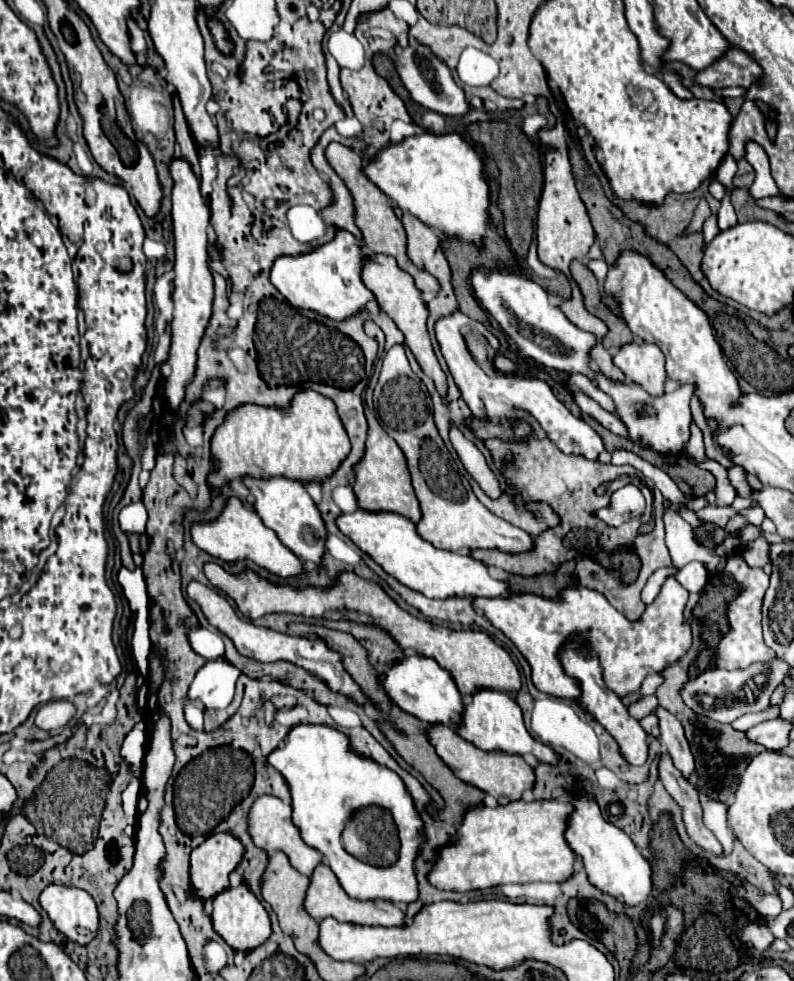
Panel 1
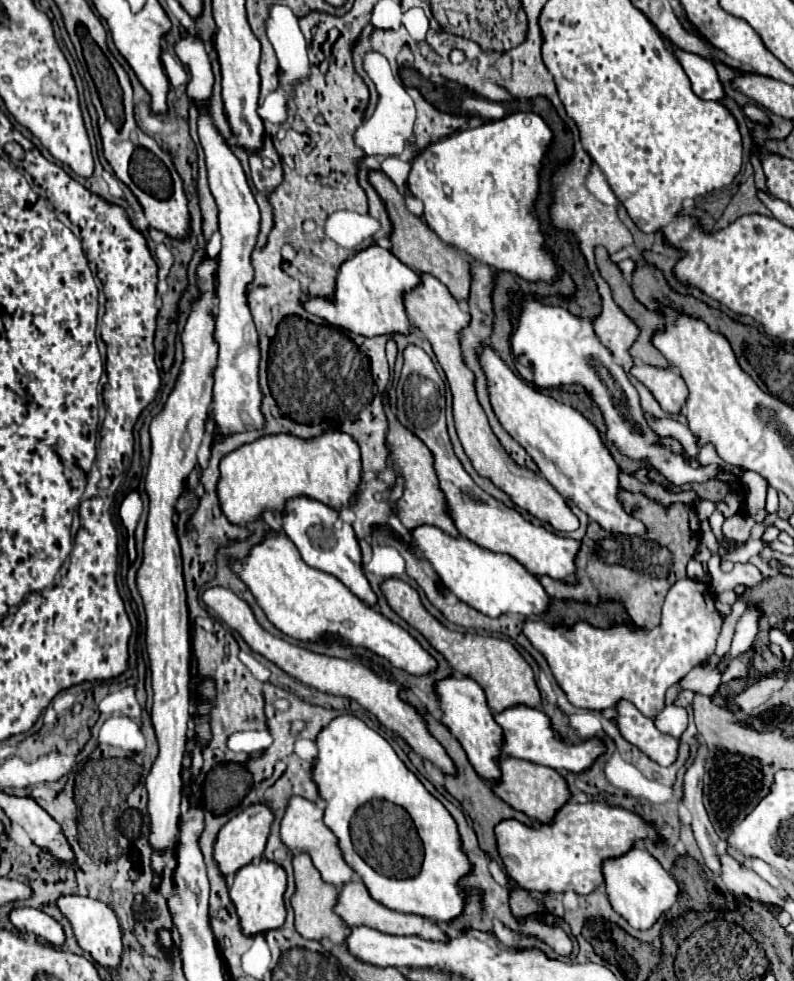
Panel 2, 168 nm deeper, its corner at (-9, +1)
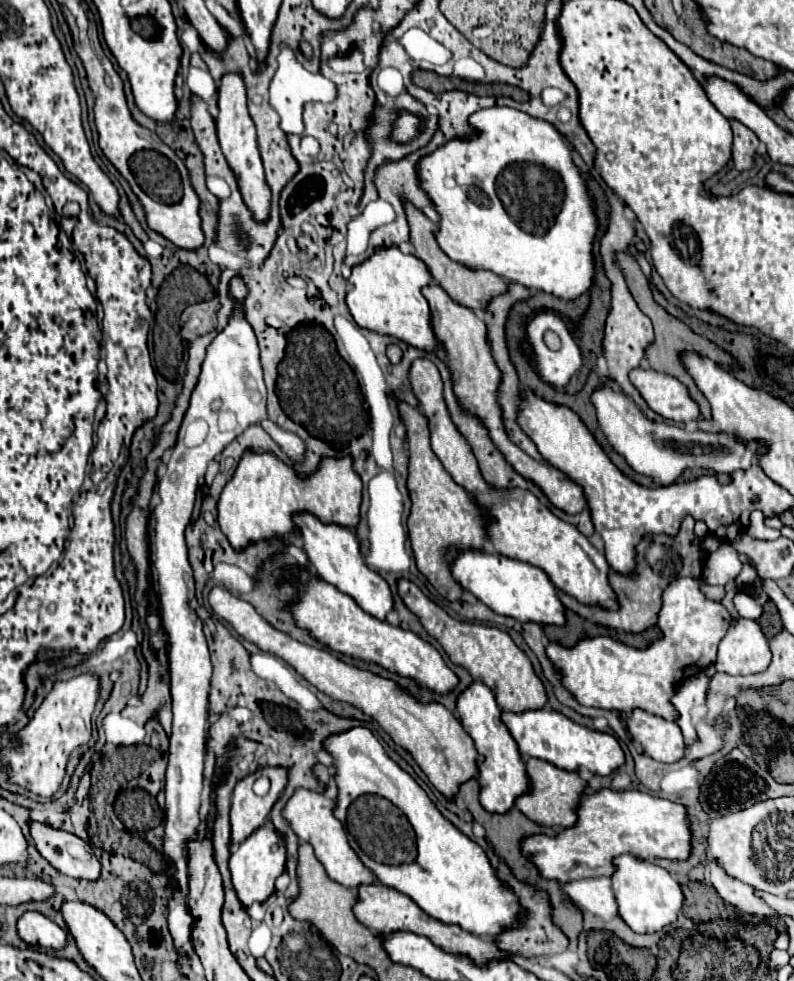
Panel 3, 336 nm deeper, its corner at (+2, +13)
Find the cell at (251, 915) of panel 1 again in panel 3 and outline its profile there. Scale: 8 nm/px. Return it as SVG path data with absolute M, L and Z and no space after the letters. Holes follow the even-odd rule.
M262 825L244 843L240 843L238 849L230 855L228 867L240 903L246 909L250 909L252 903L266 901L274 893L274 881L284 871L284 865L286 865L286 847L282 837L272 829L272 825Z

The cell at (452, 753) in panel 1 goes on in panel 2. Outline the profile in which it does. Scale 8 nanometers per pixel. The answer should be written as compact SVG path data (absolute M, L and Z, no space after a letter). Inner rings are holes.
M505 757L501 759L501 773L503 773L501 783L493 787L495 795L499 795L513 809L523 811L527 817L533 817L537 823L551 823L551 819L555 817L555 811L559 811L559 807L571 801L571 791L567 787L565 777L551 767Z

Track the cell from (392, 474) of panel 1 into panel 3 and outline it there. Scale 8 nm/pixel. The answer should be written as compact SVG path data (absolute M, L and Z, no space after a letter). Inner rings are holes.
M398 401L398 413L406 427L408 439L408 495L412 501L408 515L408 537L412 545L412 553L416 559L418 571L430 581L430 585L448 601L456 601L462 597L462 587L452 579L448 571L448 563L442 559L442 547L484 547L484 519L470 499L470 495L452 481L452 477L444 471L442 463L434 455L428 439L428 421L416 407L410 407Z

